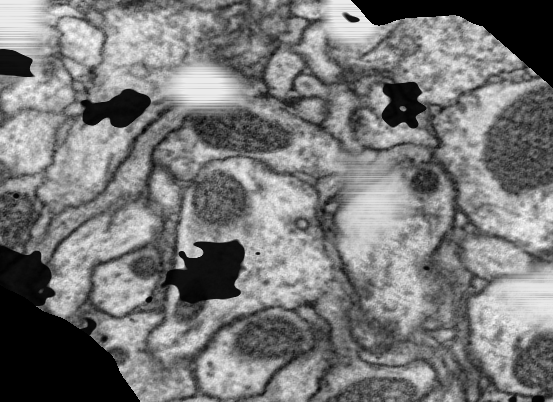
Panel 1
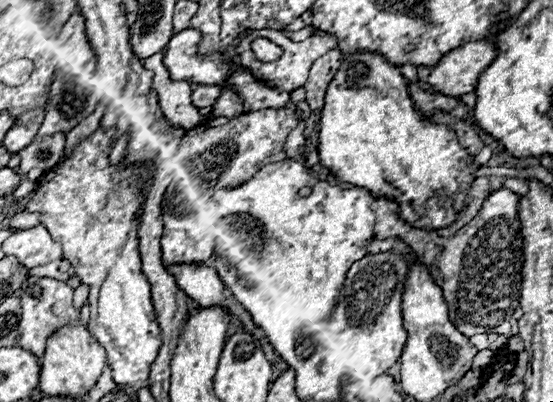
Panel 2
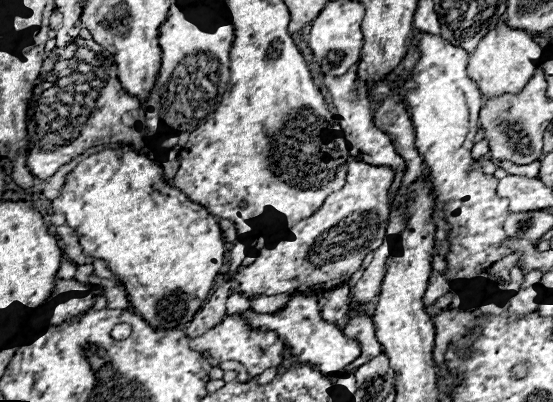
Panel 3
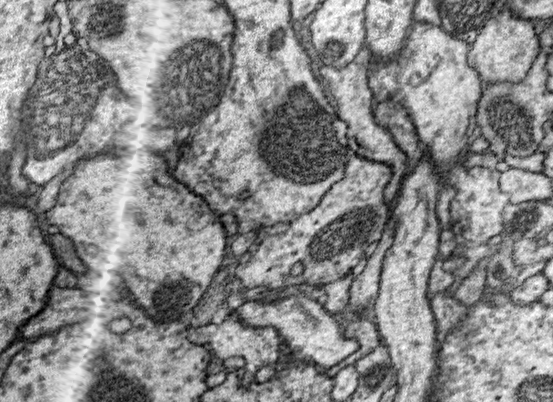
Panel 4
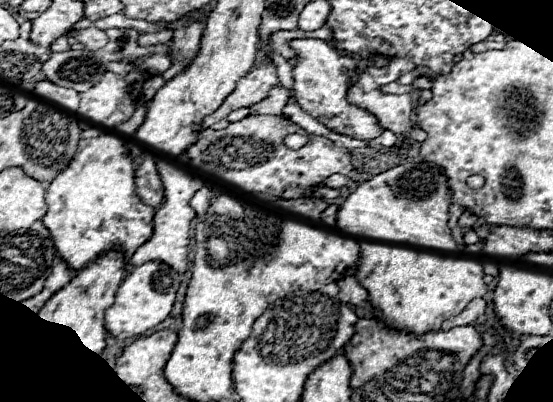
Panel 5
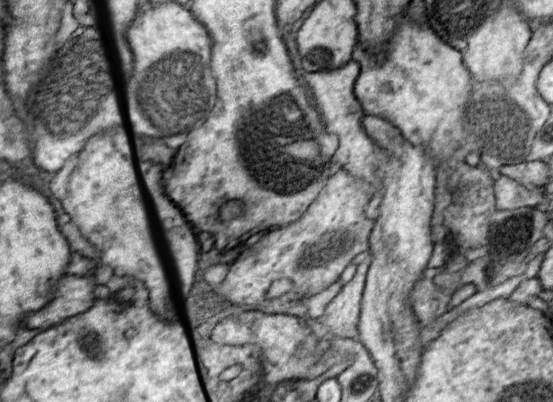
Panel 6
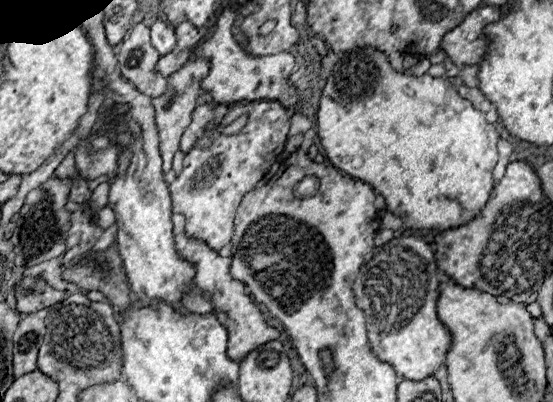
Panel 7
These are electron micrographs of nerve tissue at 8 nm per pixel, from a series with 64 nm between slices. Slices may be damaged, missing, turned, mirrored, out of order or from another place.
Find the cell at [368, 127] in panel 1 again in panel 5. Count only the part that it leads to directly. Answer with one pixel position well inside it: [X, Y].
[395, 112]

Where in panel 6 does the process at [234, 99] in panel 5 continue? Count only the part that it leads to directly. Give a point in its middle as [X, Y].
[341, 318]

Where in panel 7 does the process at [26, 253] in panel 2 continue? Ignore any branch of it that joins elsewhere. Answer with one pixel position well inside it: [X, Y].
[48, 270]

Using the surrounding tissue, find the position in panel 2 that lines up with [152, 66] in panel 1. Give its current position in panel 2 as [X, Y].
[98, 210]

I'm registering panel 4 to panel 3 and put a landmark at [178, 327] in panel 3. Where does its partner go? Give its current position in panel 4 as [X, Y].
[180, 320]

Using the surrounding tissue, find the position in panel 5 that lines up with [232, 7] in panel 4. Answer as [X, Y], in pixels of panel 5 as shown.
[224, 373]

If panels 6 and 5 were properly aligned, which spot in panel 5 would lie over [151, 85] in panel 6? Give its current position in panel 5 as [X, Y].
[312, 348]

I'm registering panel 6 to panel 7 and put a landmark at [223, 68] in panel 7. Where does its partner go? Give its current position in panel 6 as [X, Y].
[280, 348]

